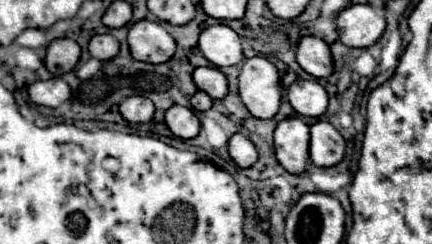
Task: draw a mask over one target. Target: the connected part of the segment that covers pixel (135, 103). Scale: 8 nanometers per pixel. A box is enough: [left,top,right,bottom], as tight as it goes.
[120,96,154,122]

